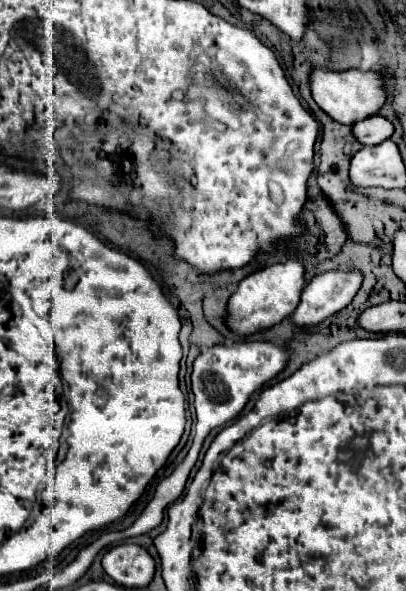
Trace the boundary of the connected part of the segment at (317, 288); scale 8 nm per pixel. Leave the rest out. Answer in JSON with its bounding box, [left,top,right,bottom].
[292,268,364,326]

